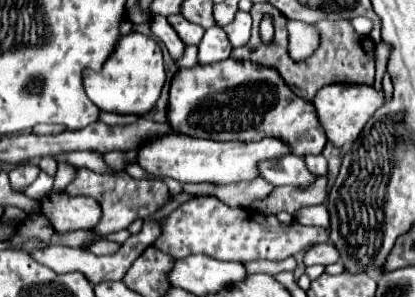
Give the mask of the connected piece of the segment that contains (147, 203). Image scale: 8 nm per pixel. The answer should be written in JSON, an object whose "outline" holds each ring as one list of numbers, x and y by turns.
{"outline":[[79,167,75,179,65,189,69,195,89,195,99,201,103,209,103,217,95,231,99,235,107,235,113,231,127,229,135,219,147,219,155,215,165,203,169,203,171,195,167,191,167,183,163,179,135,179,127,171,113,171,113,173,95,173,87,167]]}

